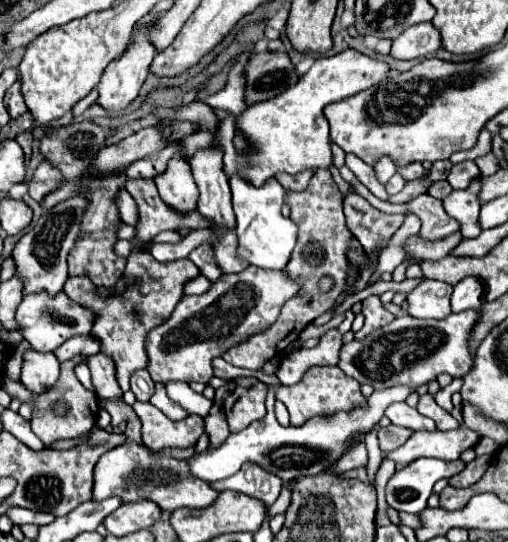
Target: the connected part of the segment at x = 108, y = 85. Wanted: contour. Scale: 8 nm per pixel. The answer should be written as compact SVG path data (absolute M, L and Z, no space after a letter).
M156 22L140 28L136 32L134 44L130 44L124 50L124 56L120 56L120 60L116 60L114 64L110 64L110 68L106 68L106 72L104 72L104 76L102 76L102 80L98 84L100 96L98 96L96 104L100 104L102 108L106 108L108 112L120 112L120 110L128 108L134 102L134 98L138 96L138 92L140 92L140 88L142 88L142 84L144 84L146 76L148 76L148 66L152 64L152 60L156 56L154 46L150 42L146 42L146 34L150 32L150 28L154 28L154 24Z

